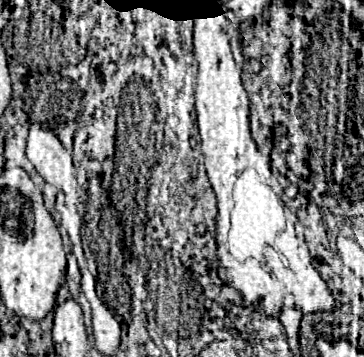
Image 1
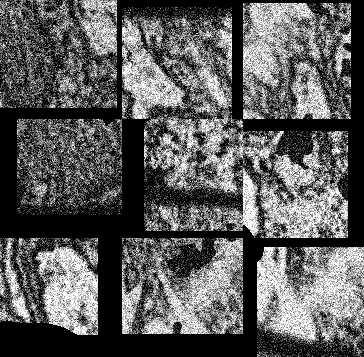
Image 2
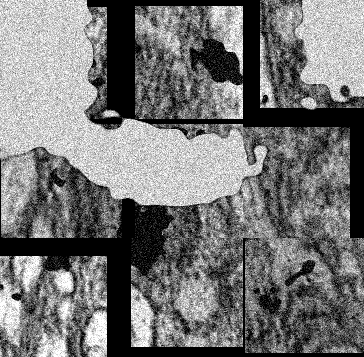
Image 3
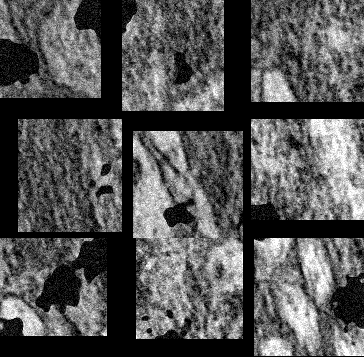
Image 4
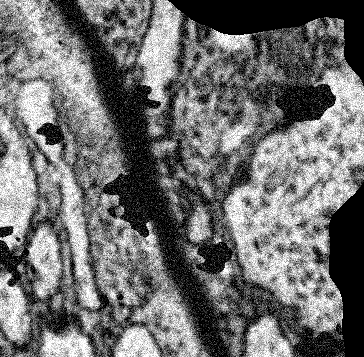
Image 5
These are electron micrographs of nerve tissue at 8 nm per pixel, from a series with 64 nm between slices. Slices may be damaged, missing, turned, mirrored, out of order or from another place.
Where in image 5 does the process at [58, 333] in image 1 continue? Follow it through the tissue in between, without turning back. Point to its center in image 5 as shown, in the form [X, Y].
[43, 263]

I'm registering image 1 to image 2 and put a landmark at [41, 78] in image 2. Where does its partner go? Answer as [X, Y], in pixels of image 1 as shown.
[196, 312]

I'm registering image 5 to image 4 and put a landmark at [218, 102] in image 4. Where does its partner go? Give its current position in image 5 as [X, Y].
[313, 157]

